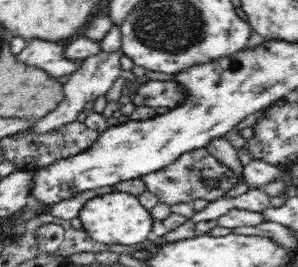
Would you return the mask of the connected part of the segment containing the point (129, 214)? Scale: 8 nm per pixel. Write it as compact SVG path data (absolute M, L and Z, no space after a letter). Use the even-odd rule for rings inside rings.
M121 191L96 195L78 211L84 232L103 245L135 245L148 239L152 228L151 212L139 204L137 197Z

